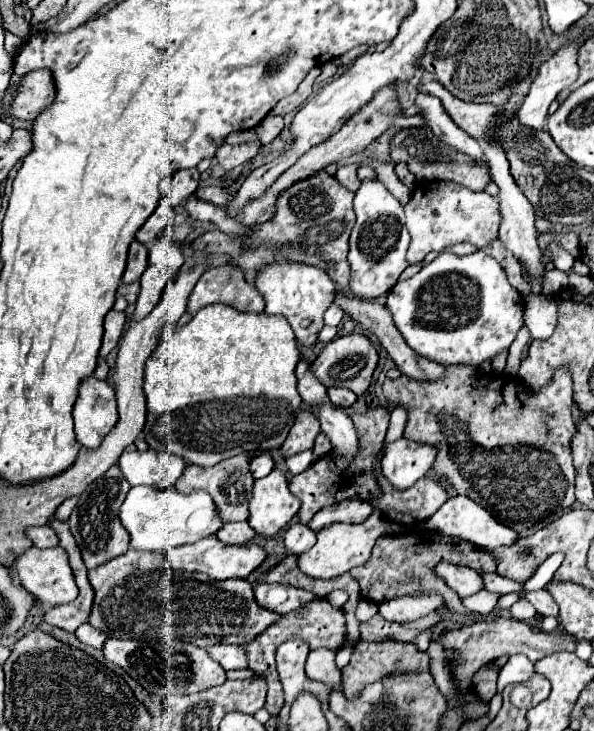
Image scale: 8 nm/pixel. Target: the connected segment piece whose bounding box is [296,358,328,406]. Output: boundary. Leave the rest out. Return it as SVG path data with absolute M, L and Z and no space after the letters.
M300 358L298 366L296 366L296 376L298 376L298 394L302 396L302 400L306 404L320 404L322 400L326 400L326 386L322 386L322 382L314 376L314 372L310 370L310 362Z

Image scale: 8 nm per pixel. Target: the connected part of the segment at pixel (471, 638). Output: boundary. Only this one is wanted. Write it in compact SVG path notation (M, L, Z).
M500 616L498 620L492 620L492 622L476 622L476 624L460 628L460 630L446 632L444 636L434 638L434 640L438 640L444 646L448 656L454 654L456 660L452 662L452 668L454 668L454 678L456 678L460 688L468 688L470 676L474 676L474 672L478 668L482 668L486 662L490 662L492 658L510 656L510 654L524 654L532 662L536 662L536 660L540 660L552 652L558 652L558 650L566 650L566 652L576 650L576 640L566 636L566 634L542 632L542 630L536 630L534 626L530 626L526 622L506 618L506 616Z

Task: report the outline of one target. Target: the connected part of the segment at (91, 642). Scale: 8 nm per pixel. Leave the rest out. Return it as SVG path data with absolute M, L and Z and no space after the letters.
M84 622L78 630L76 630L76 638L88 646L94 646L94 648L102 648L104 646L104 640L106 640L106 634L104 632L98 632L98 628L90 626L88 622Z

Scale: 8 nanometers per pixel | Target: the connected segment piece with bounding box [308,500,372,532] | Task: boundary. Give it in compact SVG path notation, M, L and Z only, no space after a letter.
M344 500L342 504L334 504L334 508L322 508L318 516L308 524L314 532L320 528L332 524L332 522L350 522L350 524L360 524L372 514L372 506L362 500Z

